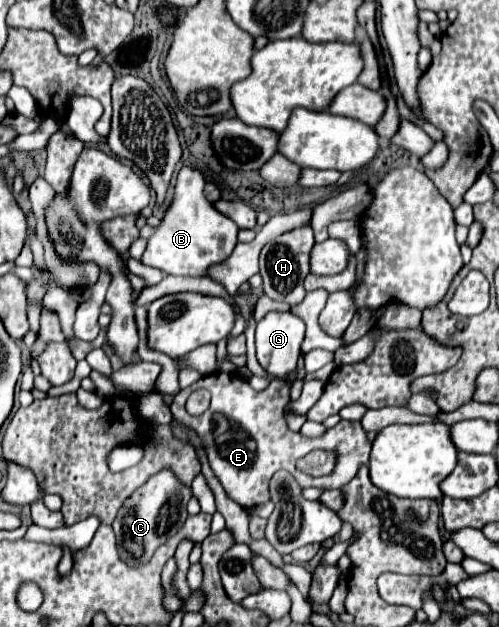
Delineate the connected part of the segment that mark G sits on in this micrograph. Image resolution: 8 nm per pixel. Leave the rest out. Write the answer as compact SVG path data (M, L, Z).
M270 311L256 323L258 363L276 377L284 377L292 369L296 369L302 341L304 321L292 311Z

